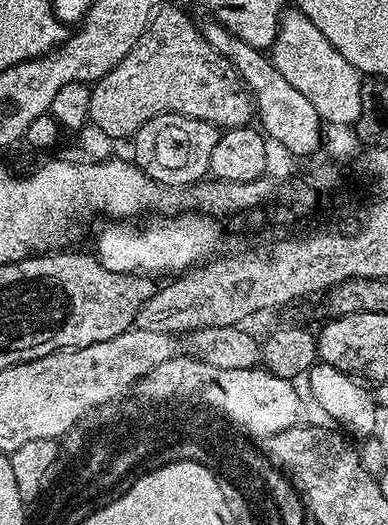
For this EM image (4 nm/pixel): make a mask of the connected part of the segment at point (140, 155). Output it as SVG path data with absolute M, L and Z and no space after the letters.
M178 113L155 115L155 119L147 119L147 123L133 134L131 160L145 174L166 187L189 185L192 181L201 183L210 176L211 151L215 151L215 143L219 143L221 135L222 130L203 119Z

